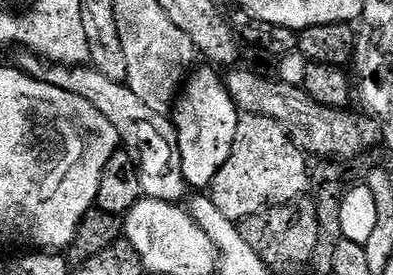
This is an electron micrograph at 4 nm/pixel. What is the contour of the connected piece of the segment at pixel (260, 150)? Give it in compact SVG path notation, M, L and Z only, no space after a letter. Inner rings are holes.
M243 115L229 161L213 177L209 194L225 217L242 221L270 207L284 207L309 191L308 156L304 155L279 123L260 115Z

